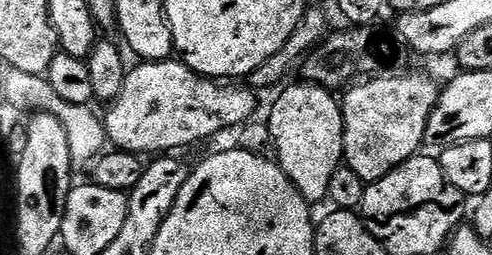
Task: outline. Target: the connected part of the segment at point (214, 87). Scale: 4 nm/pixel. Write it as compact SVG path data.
M182 60L143 61L135 70L126 74L124 86L115 101L106 106L105 126L107 140L115 149L140 155L167 155L172 151L183 151L186 145L195 145L198 141L207 141L226 129L238 130L256 115L256 90L243 83L220 83L210 77L195 73Z

